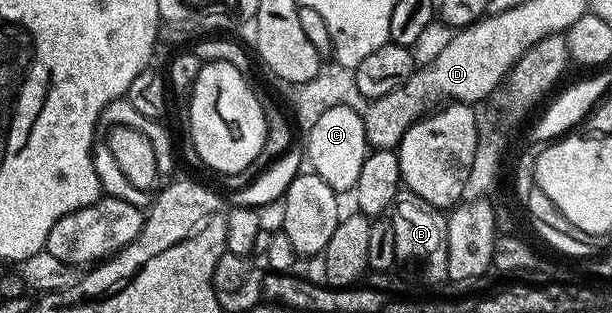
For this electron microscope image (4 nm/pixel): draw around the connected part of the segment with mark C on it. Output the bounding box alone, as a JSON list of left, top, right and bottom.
[305,103,369,193]

